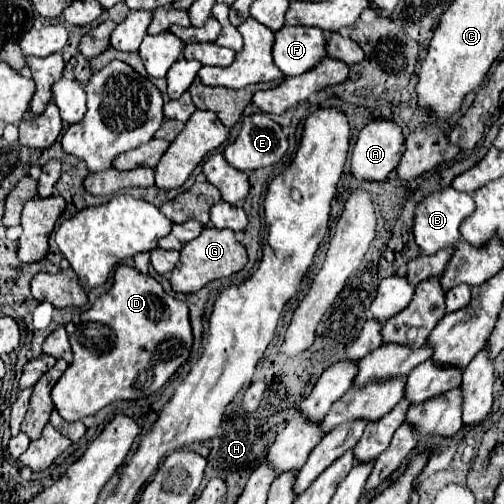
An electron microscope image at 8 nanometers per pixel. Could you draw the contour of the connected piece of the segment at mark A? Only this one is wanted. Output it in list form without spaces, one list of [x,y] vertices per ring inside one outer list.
[[[373,121],[365,125],[351,155],[351,173],[359,183],[385,181],[397,167],[403,151],[401,127],[393,121]]]

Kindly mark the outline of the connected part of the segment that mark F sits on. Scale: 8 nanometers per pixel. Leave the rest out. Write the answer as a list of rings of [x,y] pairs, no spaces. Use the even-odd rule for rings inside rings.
[[[285,25],[275,33],[273,61],[285,77],[303,75],[327,57],[325,39],[317,27]]]

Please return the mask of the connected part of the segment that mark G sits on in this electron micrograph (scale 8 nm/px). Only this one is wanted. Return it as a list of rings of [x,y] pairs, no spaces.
[[[207,225],[197,239],[189,241],[181,249],[181,259],[179,259],[177,267],[171,273],[171,287],[173,287],[175,293],[197,293],[207,283],[211,283],[215,279],[229,277],[229,275],[241,271],[247,265],[247,261],[249,261],[247,251],[235,239],[233,231],[229,231],[229,229],[217,229],[213,225]]]

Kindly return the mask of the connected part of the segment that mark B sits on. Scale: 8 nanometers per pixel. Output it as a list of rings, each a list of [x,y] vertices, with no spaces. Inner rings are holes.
[[[453,187],[449,189],[441,189],[433,195],[427,195],[415,211],[415,227],[413,227],[413,235],[415,235],[415,243],[419,245],[423,255],[435,255],[441,249],[455,249],[457,243],[461,241],[461,233],[459,233],[459,225],[463,219],[467,219],[469,215],[473,215],[475,211],[475,203],[473,197],[469,193],[459,193]]]

